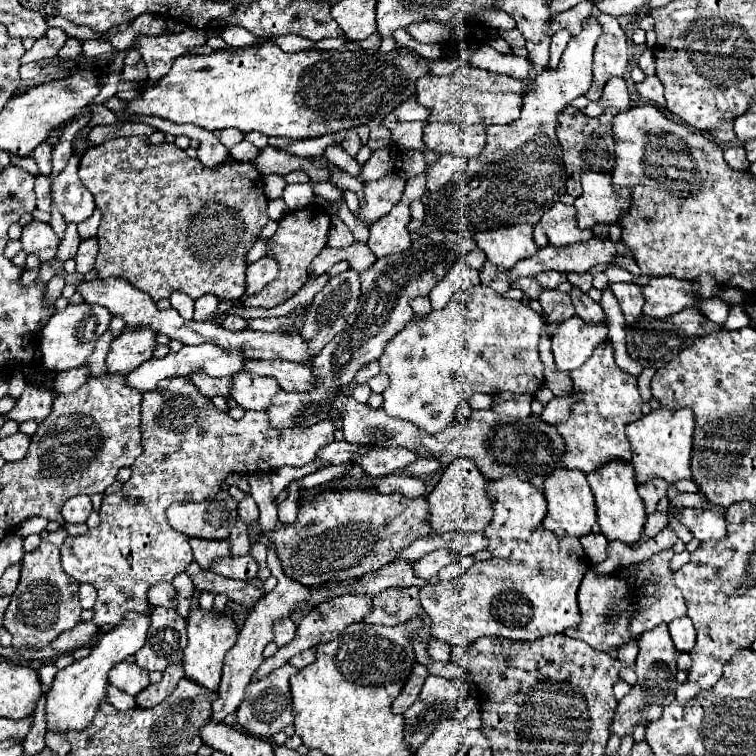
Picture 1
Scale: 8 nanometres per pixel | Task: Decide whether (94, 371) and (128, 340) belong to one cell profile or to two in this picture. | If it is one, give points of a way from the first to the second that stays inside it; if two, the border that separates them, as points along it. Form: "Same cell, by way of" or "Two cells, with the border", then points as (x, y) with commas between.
Two cells, with the border (108, 372), (105, 363), (106, 356), (109, 352), (111, 341), (113, 341), (113, 339), (116, 339), (116, 337)

